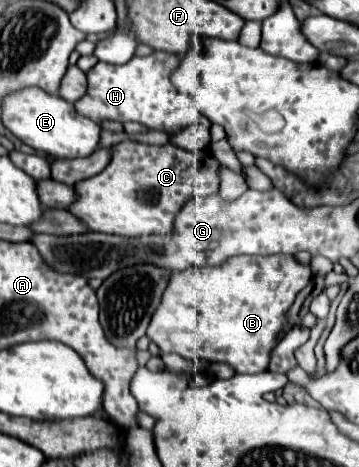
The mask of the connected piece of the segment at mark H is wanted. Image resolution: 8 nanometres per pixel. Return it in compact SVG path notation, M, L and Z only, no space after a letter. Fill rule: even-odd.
M152 52L150 56L142 58L134 56L132 60L120 66L98 62L90 72L86 72L88 90L84 98L80 98L74 104L74 108L82 116L92 118L96 124L102 124L104 120L114 120L122 124L140 122L150 130L162 130L166 134L174 134L194 124L200 118L200 112L194 106L192 98L180 94L170 82L170 74L178 66L178 62L180 56L170 52Z

